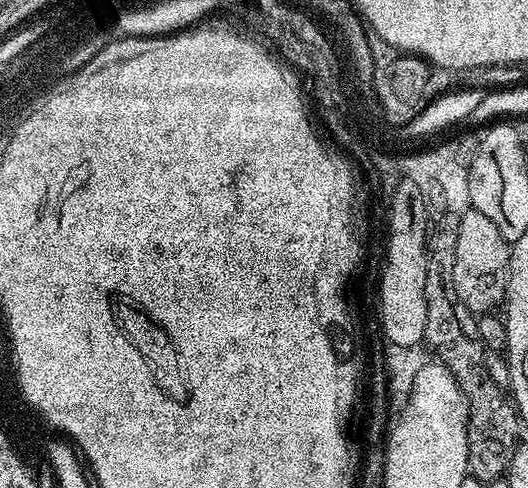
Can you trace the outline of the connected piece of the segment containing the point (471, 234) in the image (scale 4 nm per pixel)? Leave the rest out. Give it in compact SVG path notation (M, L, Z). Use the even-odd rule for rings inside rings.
M472 207L466 211L460 214L459 225L453 228L457 244L452 258L452 293L462 307L464 304L474 314L491 314L496 311L495 304L502 305L507 299L511 244L485 214Z

